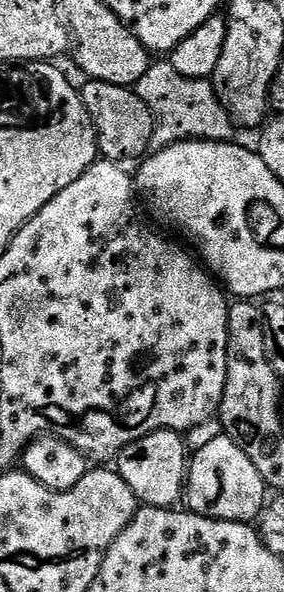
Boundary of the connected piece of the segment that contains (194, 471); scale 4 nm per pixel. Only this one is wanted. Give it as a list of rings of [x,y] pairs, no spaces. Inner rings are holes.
[[[222,436],[190,455],[185,477],[185,506],[192,514],[222,522],[250,523],[263,506],[265,487],[261,472],[233,440]]]

